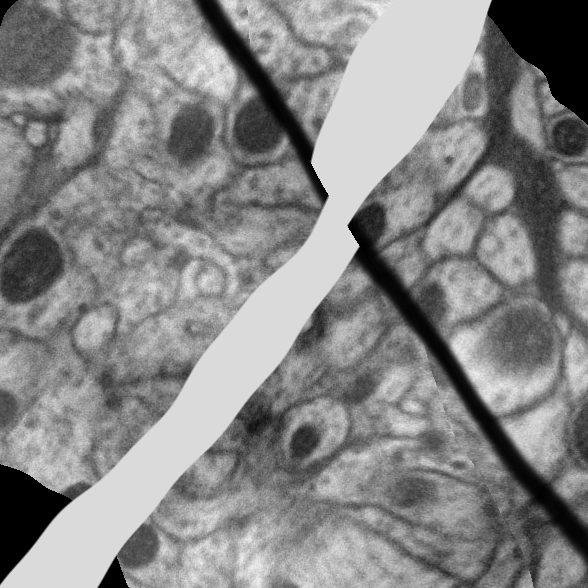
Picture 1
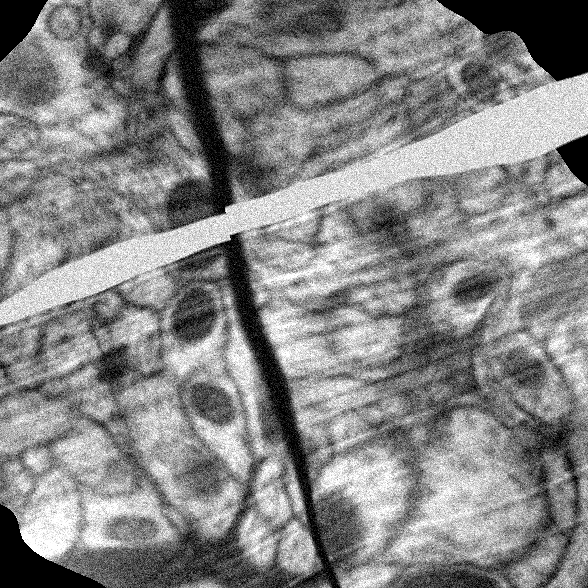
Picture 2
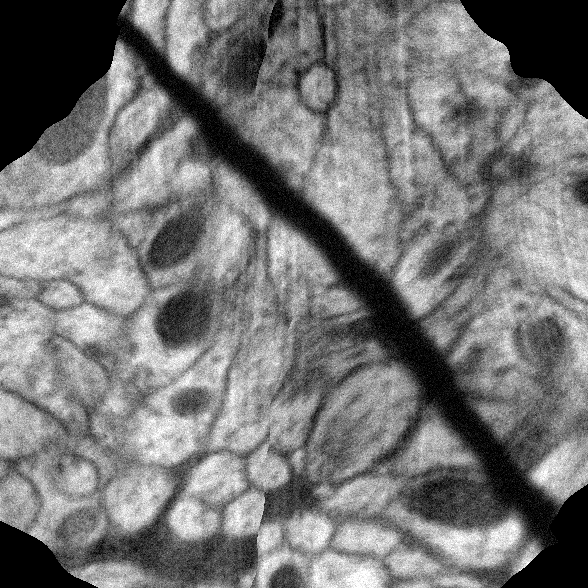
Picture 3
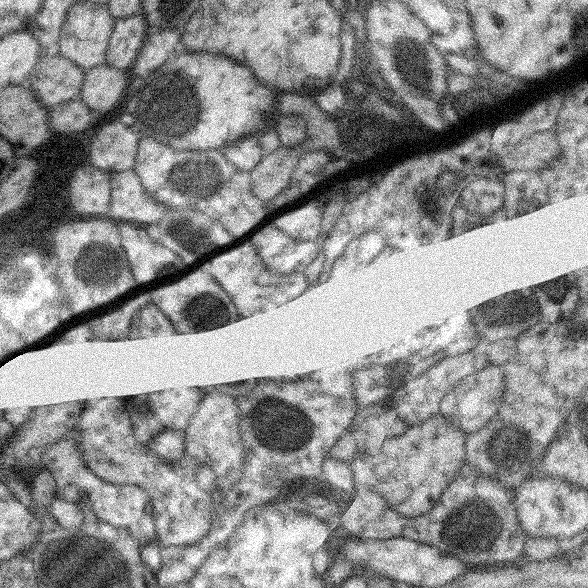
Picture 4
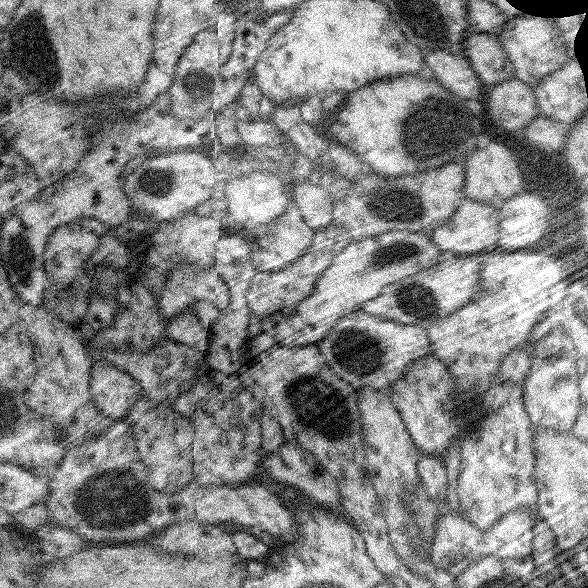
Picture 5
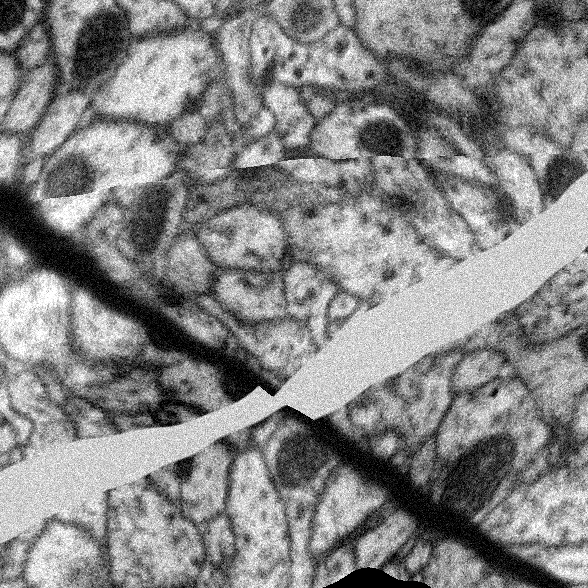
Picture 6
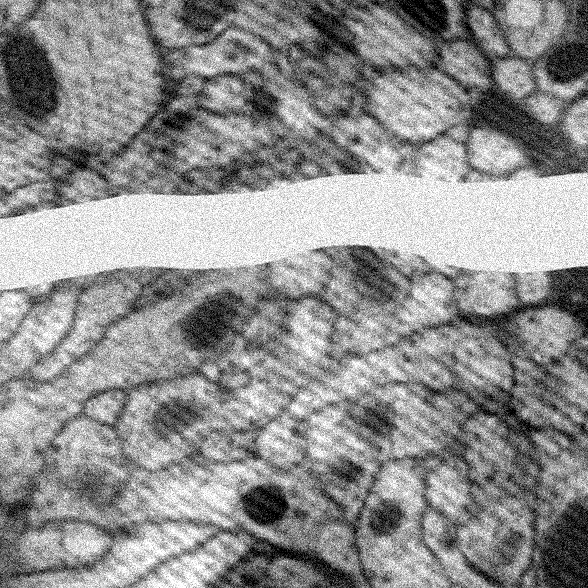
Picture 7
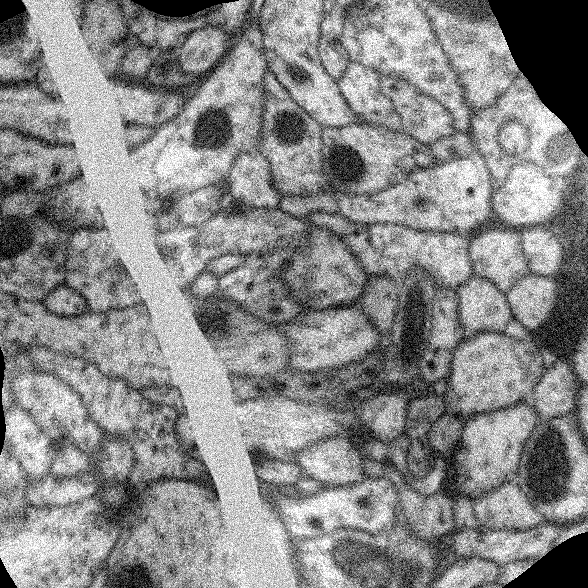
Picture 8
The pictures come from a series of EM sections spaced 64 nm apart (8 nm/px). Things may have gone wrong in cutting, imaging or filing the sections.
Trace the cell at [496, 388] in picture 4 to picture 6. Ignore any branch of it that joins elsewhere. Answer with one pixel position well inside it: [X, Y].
[472, 369]

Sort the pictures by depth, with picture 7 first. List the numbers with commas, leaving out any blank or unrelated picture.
7, 8, 3, 6, 1, 5, 2, 4

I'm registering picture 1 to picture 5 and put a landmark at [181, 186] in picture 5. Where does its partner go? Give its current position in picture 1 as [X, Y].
[314, 426]

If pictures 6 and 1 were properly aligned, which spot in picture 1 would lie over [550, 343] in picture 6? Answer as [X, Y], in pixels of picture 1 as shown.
[41, 383]

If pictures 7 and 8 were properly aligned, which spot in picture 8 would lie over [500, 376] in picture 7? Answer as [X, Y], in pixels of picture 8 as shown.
[473, 167]

